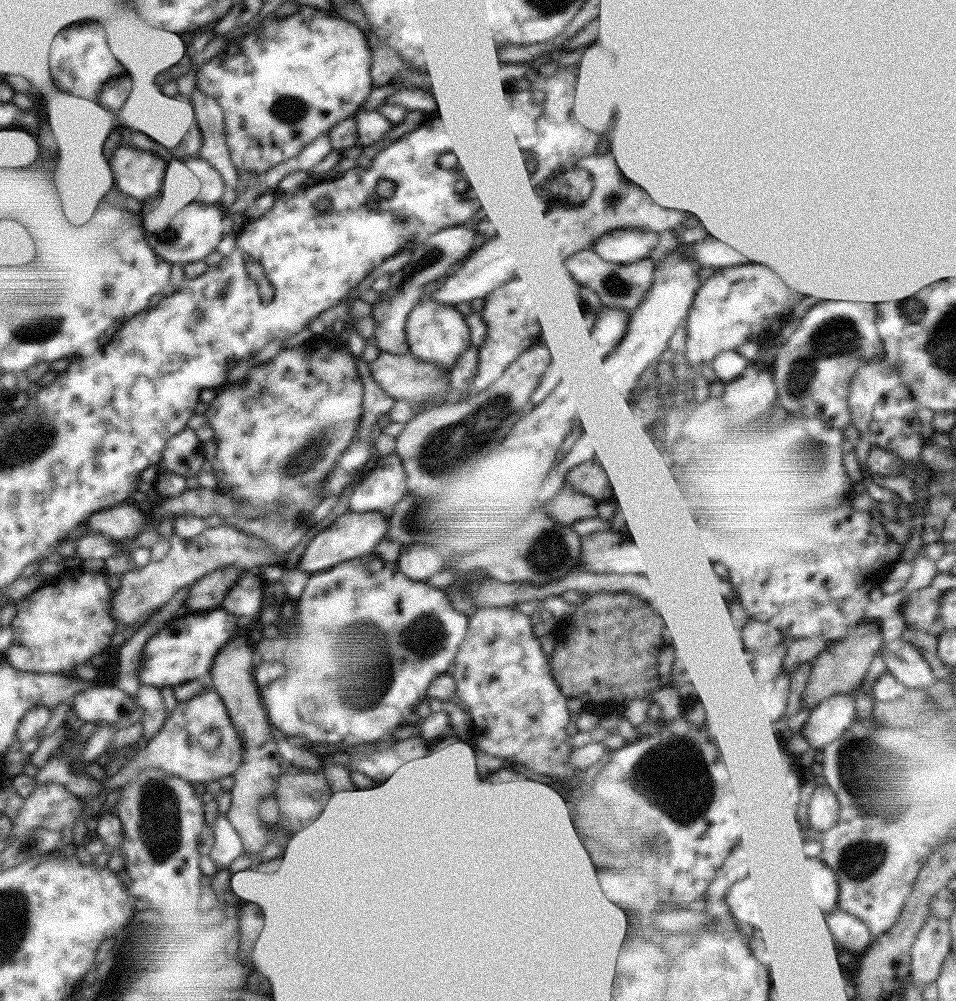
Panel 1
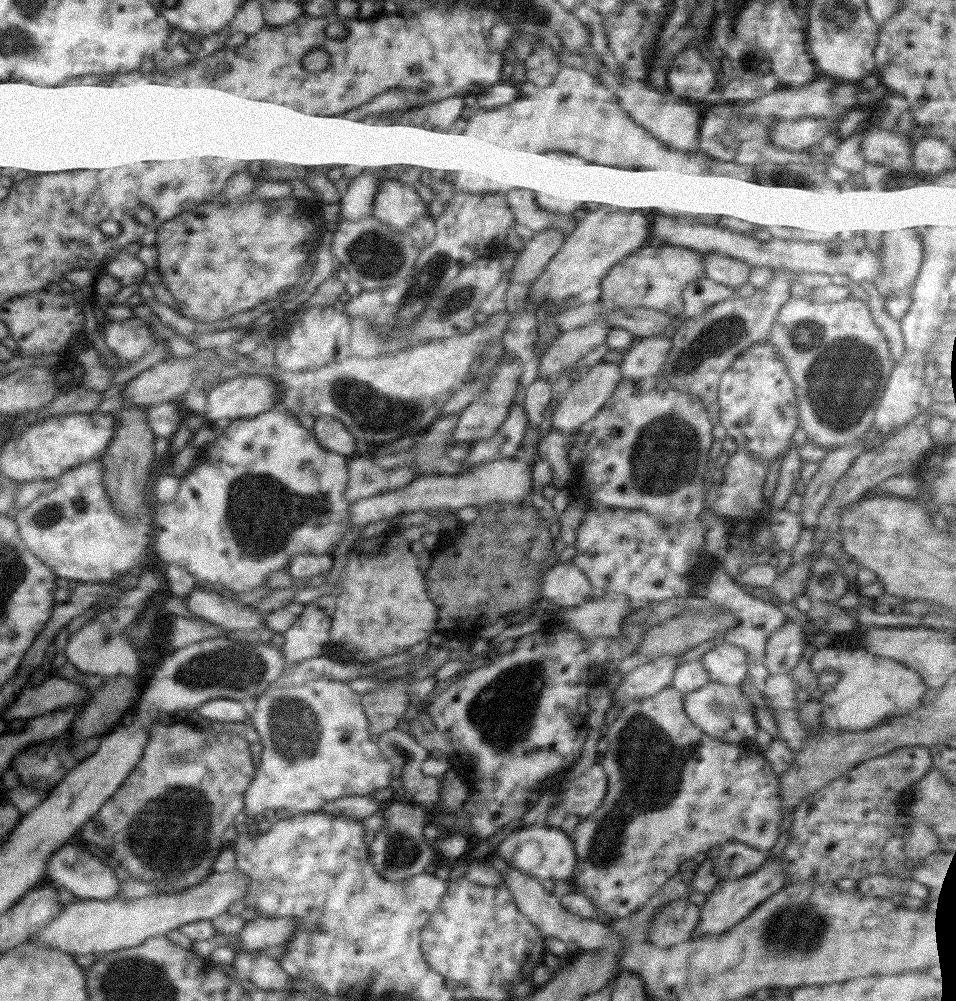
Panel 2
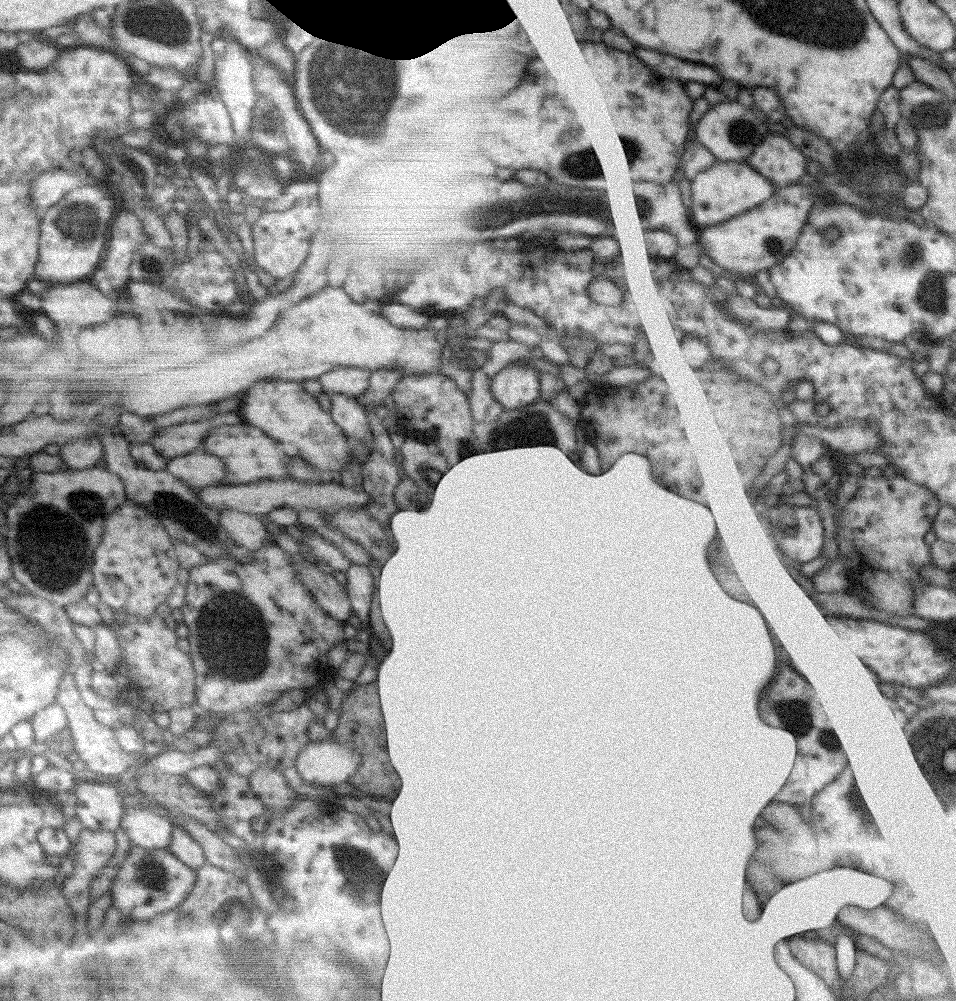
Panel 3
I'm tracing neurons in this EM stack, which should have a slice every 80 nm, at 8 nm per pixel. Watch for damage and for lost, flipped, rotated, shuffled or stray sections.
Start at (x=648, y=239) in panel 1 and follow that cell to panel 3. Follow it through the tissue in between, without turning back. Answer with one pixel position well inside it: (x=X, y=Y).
(x=352, y=381)

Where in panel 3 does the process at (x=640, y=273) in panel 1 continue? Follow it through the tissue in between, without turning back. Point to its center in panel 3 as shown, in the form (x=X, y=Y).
(x=384, y=382)

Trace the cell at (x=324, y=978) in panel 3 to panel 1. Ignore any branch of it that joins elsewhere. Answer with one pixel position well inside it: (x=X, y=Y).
(x=821, y=808)

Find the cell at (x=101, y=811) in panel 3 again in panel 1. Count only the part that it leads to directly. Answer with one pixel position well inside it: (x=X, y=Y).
(x=954, y=646)

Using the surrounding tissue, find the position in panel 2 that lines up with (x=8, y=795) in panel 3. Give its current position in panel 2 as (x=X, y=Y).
(x=877, y=640)

